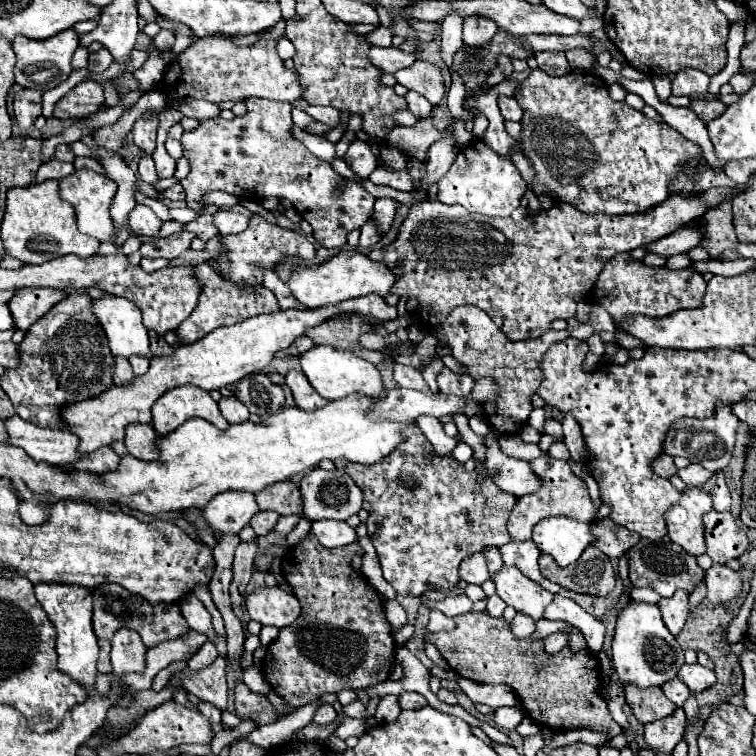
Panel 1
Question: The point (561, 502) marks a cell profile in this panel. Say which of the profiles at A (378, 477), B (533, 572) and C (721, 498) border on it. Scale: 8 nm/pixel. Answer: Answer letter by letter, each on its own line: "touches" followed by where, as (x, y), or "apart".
A: touches (508, 518)
B: touches (519, 540)
C: apart

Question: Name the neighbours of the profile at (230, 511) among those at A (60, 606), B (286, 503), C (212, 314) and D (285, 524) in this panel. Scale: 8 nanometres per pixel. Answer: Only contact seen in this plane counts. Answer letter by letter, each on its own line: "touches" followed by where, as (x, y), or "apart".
A: apart
B: touches (257, 502)
C: apart
D: apart

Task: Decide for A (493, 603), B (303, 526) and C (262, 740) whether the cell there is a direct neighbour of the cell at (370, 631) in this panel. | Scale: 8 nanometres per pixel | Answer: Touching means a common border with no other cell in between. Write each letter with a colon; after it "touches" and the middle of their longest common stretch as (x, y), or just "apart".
A: apart
B: touches (299, 540)
C: touches (302, 706)

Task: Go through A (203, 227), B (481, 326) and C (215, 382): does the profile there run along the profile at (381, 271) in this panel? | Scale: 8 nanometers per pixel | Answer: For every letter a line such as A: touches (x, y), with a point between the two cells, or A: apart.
A: apart
B: apart
C: touches (345, 300)

